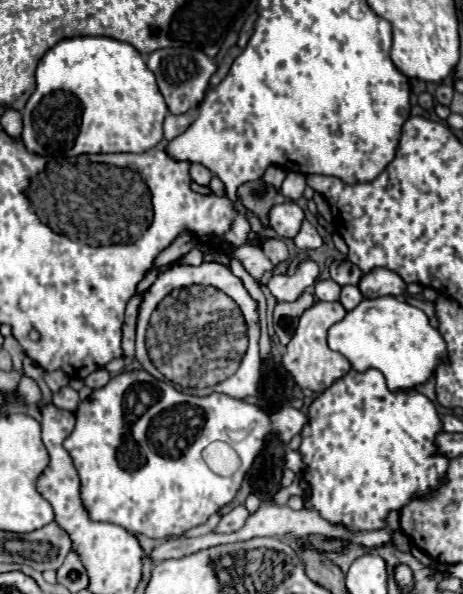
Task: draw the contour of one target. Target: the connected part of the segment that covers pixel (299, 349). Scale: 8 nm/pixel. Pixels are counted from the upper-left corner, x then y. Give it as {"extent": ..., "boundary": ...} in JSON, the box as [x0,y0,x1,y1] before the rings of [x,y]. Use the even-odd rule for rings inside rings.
{"extent":[282,301,350,393],"boundary":[[[316,301],[310,309],[306,309],[298,321],[298,327],[292,335],[292,341],[286,345],[284,353],[282,353],[282,367],[294,377],[294,381],[302,387],[302,389],[310,389],[314,393],[322,393],[324,389],[328,389],[336,379],[344,377],[350,371],[350,361],[332,351],[326,345],[326,333],[328,329],[342,321],[346,315],[346,309],[334,301],[334,303],[326,303],[326,301]]]}

